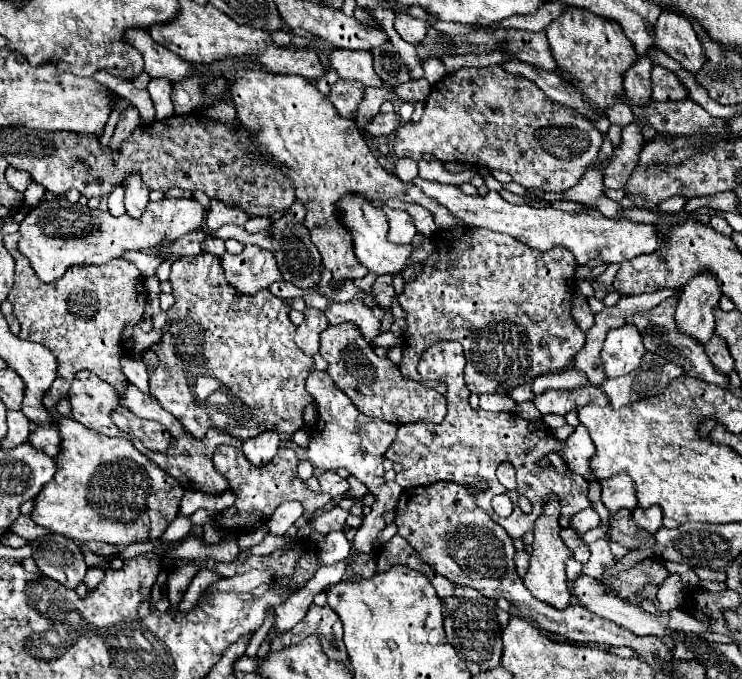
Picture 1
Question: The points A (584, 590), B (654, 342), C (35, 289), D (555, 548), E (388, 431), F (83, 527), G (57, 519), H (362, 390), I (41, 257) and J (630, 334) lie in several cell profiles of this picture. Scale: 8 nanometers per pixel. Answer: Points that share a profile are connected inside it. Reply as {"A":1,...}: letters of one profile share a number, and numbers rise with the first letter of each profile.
{"A":1,"B":2,"C":3,"D":4,"E":5,"F":6,"G":6,"H":7,"I":8,"J":9}

